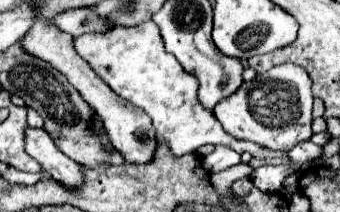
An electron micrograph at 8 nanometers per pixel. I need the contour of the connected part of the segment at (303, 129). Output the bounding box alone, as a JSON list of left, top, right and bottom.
[214,64,313,152]

